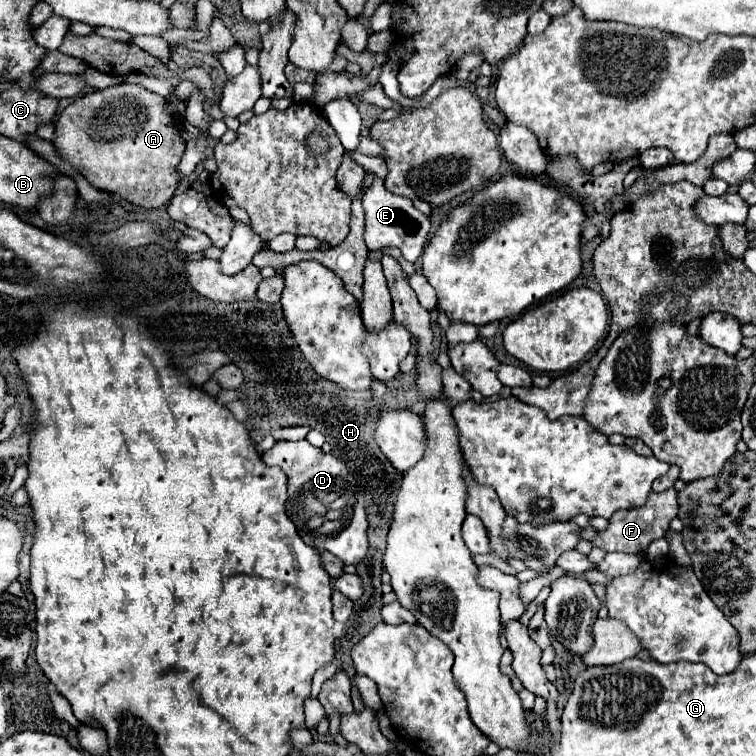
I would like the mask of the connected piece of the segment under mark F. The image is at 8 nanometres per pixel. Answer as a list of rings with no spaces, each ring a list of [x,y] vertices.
[[[673,488],[665,492],[651,492],[647,502],[633,510],[619,510],[611,516],[609,526],[603,532],[597,532],[597,536],[591,540],[591,546],[603,548],[607,552],[625,552],[625,554],[643,554],[647,546],[663,538],[669,530],[669,522],[677,516],[677,492]]]

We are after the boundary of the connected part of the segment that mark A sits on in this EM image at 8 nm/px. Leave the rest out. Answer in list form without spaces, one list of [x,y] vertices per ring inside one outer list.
[[[123,82],[77,98],[59,114],[51,142],[91,186],[117,194],[133,206],[159,208],[173,198],[179,184],[175,166],[185,150],[181,124],[165,110],[163,96],[137,84]]]

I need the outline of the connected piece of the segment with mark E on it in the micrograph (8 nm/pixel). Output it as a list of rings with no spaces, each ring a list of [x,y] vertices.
[[[371,174],[373,182],[363,194],[363,208],[365,208],[365,244],[369,250],[379,250],[379,246],[397,246],[407,262],[415,262],[429,240],[429,218],[421,214],[409,198],[391,194],[383,186],[383,178]]]

